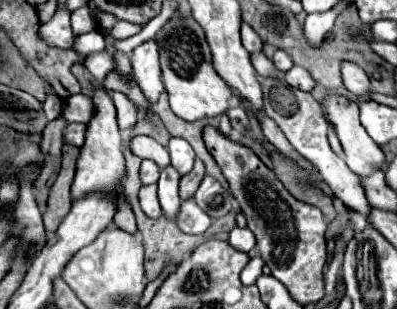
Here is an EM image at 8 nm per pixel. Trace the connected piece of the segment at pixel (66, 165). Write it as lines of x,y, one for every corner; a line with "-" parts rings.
64,144
62,146
62,170
50,190
50,202
48,202
48,210
44,212
44,226
46,232
54,232
58,228
58,224
64,220
64,216
70,212
70,186
74,180
74,172
76,172
76,160
78,160
78,148

